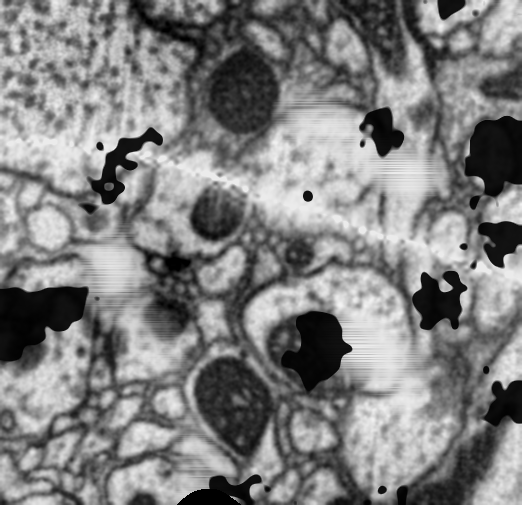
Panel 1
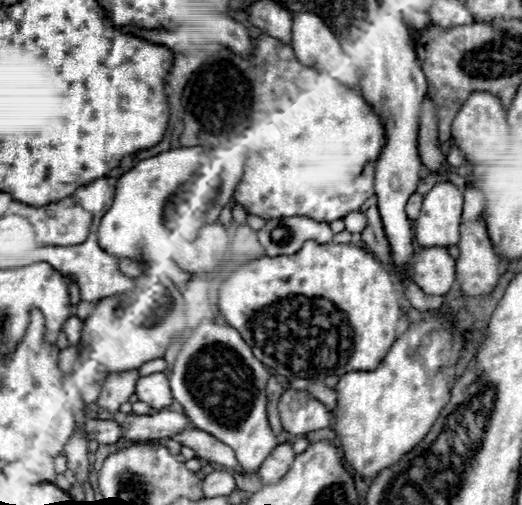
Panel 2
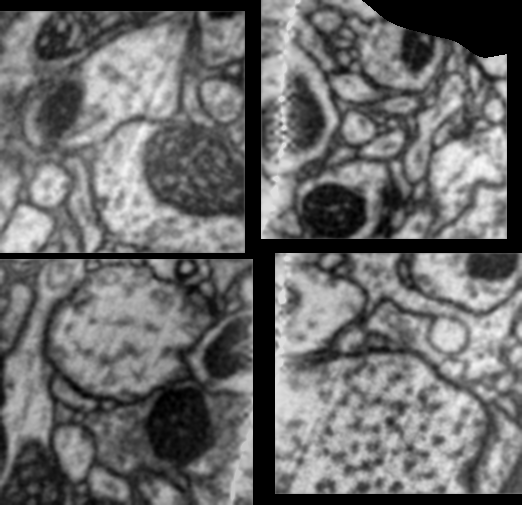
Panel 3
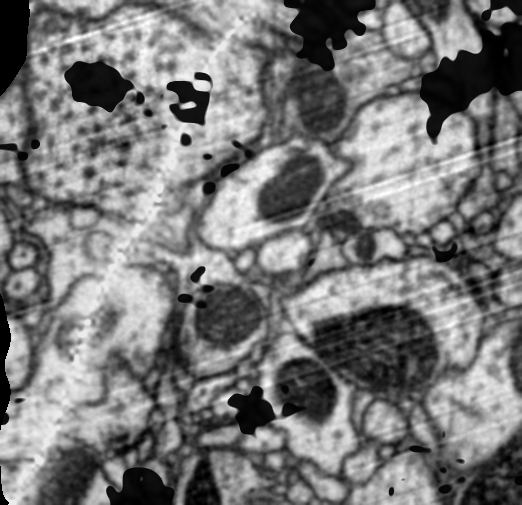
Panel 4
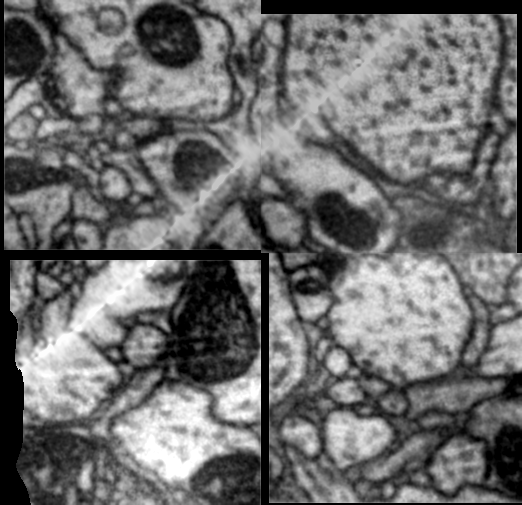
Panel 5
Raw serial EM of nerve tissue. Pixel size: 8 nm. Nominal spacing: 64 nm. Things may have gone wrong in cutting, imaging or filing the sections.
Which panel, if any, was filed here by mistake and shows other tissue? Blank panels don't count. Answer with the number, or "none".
none

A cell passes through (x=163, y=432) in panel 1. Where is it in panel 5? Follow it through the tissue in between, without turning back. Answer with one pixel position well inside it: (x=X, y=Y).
(x=87, y=240)

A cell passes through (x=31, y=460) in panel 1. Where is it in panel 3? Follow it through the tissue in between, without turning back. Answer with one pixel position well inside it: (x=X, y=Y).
(x=493, y=110)

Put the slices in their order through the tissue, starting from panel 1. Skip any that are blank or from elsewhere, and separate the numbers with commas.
1, 2, 3, 4, 5

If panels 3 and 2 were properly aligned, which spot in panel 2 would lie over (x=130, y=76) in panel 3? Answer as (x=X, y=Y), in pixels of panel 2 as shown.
(x=397, y=398)

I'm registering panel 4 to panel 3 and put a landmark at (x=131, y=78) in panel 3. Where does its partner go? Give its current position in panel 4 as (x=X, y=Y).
(x=474, y=416)

